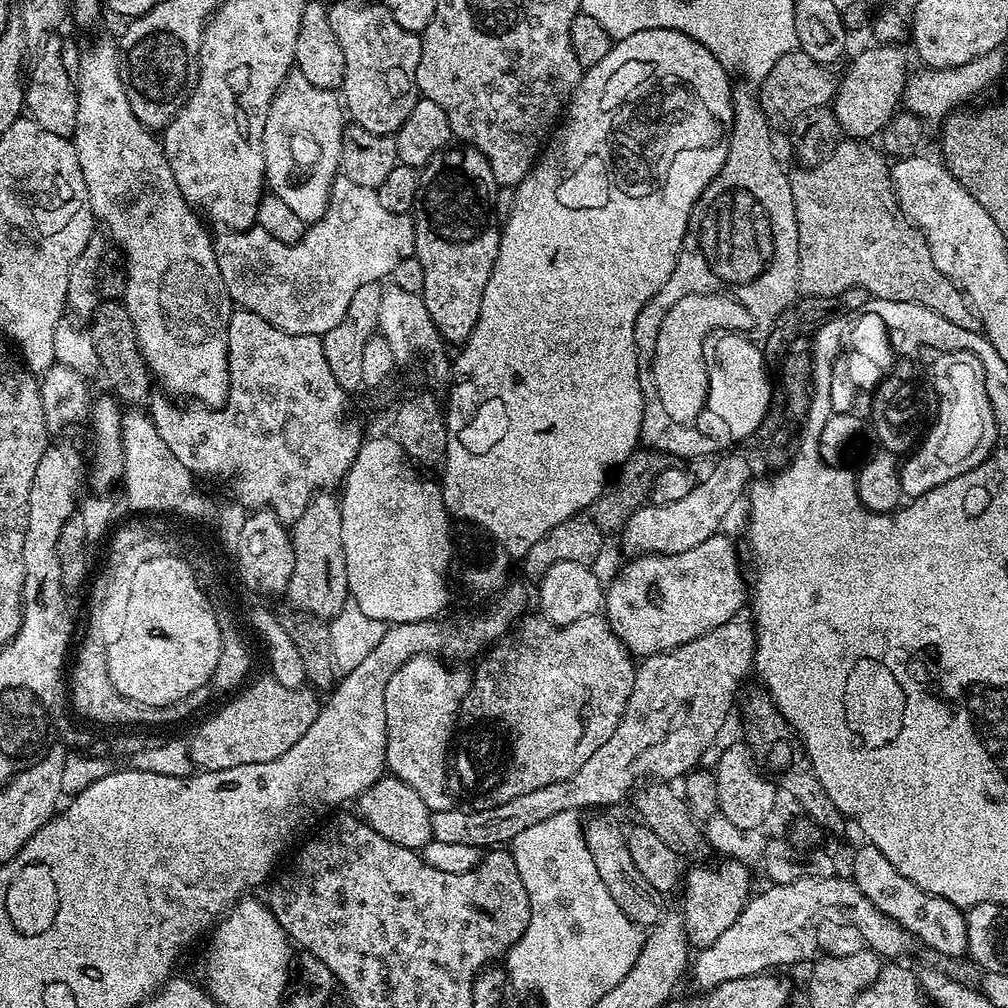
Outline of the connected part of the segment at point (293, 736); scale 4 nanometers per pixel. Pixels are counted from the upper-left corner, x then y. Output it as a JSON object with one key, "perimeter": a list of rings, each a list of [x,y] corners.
{"perimeter":[[[271,678],[250,684],[237,691],[232,697],[237,696],[229,704],[222,705],[209,720],[202,721],[200,729],[193,734],[188,754],[197,769],[213,772],[230,770],[230,766],[270,762],[286,754],[286,750],[310,730],[314,718],[318,718],[321,701],[316,700],[317,693],[311,687],[282,686],[282,682]]]}

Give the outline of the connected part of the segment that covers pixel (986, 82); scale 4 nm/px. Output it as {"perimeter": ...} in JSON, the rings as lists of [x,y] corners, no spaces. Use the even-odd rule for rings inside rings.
{"perimeter":[[[997,50],[986,54],[982,58],[978,58],[974,62],[966,62],[962,66],[957,68],[930,68],[925,67],[924,72],[913,71],[909,75],[908,83],[904,86],[904,95],[902,97],[902,104],[907,111],[918,116],[924,122],[930,122],[930,120],[936,120],[936,122],[943,121],[944,117],[965,107],[964,104],[967,100],[975,98],[979,92],[984,92],[1000,75],[1004,72],[1004,56],[1003,51]]]}

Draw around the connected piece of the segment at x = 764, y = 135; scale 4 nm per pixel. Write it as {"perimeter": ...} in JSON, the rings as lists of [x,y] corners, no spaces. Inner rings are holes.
{"perimeter":[[[736,86],[732,89],[732,127],[726,140],[728,153],[724,159],[724,168],[704,187],[704,193],[694,206],[680,247],[680,257],[670,274],[672,284],[667,281],[668,288],[662,286],[664,292],[658,290],[660,300],[656,300],[656,304],[664,304],[664,308],[668,308],[668,304],[672,304],[676,296],[684,296],[684,292],[700,292],[700,288],[720,288],[720,280],[728,280],[737,296],[740,288],[738,284],[744,286],[748,278],[752,278],[752,272],[758,272],[758,266],[760,272],[766,272],[766,276],[770,276],[768,272],[772,272],[782,280],[786,280],[786,274],[794,276],[794,270],[798,270],[798,222],[790,194],[789,173],[784,172],[776,157],[776,148],[772,145],[774,128],[762,110],[757,93],[751,87],[743,87]]]}

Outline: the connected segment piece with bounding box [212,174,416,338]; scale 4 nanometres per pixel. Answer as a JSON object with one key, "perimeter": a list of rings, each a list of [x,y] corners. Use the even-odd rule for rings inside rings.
{"perimeter":[[[343,174],[337,175],[332,183],[326,214],[311,225],[298,242],[290,245],[278,242],[278,238],[270,238],[270,234],[266,234],[266,230],[259,226],[250,227],[245,232],[224,230],[219,234],[221,236],[217,235],[212,245],[218,258],[218,270],[222,270],[222,282],[226,282],[226,290],[233,305],[266,318],[270,326],[281,328],[286,334],[306,334],[321,338],[334,330],[342,318],[346,318],[354,290],[367,284],[387,281],[394,266],[398,266],[402,258],[410,258],[416,250],[416,225],[413,217],[408,214],[399,216],[386,210],[376,189],[358,186]]]}

